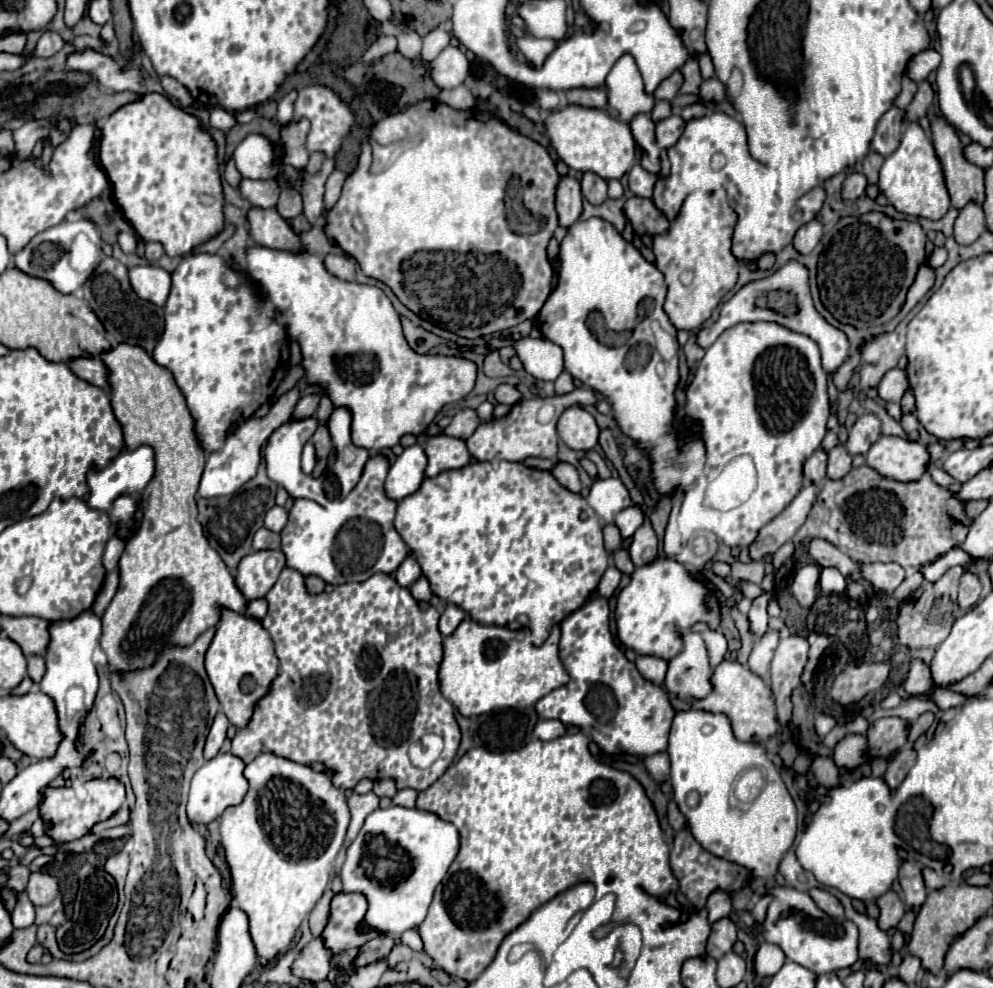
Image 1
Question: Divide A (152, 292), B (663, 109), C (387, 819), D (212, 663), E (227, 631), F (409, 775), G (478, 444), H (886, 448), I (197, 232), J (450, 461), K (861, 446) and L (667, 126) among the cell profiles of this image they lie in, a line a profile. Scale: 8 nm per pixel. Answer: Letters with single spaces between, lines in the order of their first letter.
A
B
C
D E
F
G
H
I
J
K
L

